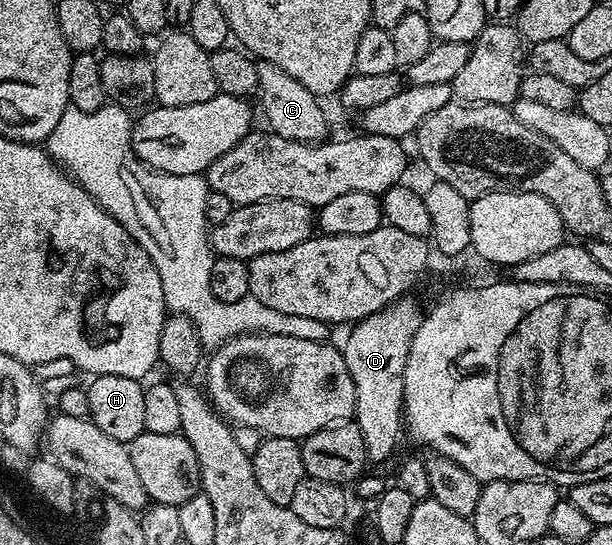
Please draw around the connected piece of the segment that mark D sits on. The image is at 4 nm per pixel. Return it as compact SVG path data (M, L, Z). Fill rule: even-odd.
M405 294L393 304L387 304L382 310L370 314L365 320L357 320L351 325L348 341L342 344L346 370L350 370L350 378L354 378L354 394L356 395L356 414L354 423L362 430L362 442L366 442L366 454L373 465L380 464L392 456L392 451L400 444L400 432L405 431L404 423L404 375L406 374L406 358L410 354L410 342L418 330L422 319L422 308L415 300L415 295Z

